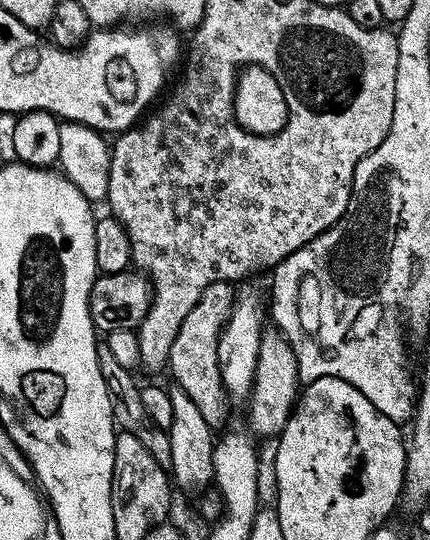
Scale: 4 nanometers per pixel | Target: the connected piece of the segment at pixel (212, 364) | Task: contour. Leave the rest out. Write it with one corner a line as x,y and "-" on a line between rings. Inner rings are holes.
216,282
204,290
203,297
191,313
184,318
169,354
169,373
176,383
193,399
205,421
218,427
227,415
227,392
222,384
221,367
218,365
218,337
229,319
235,298
234,286
227,282

